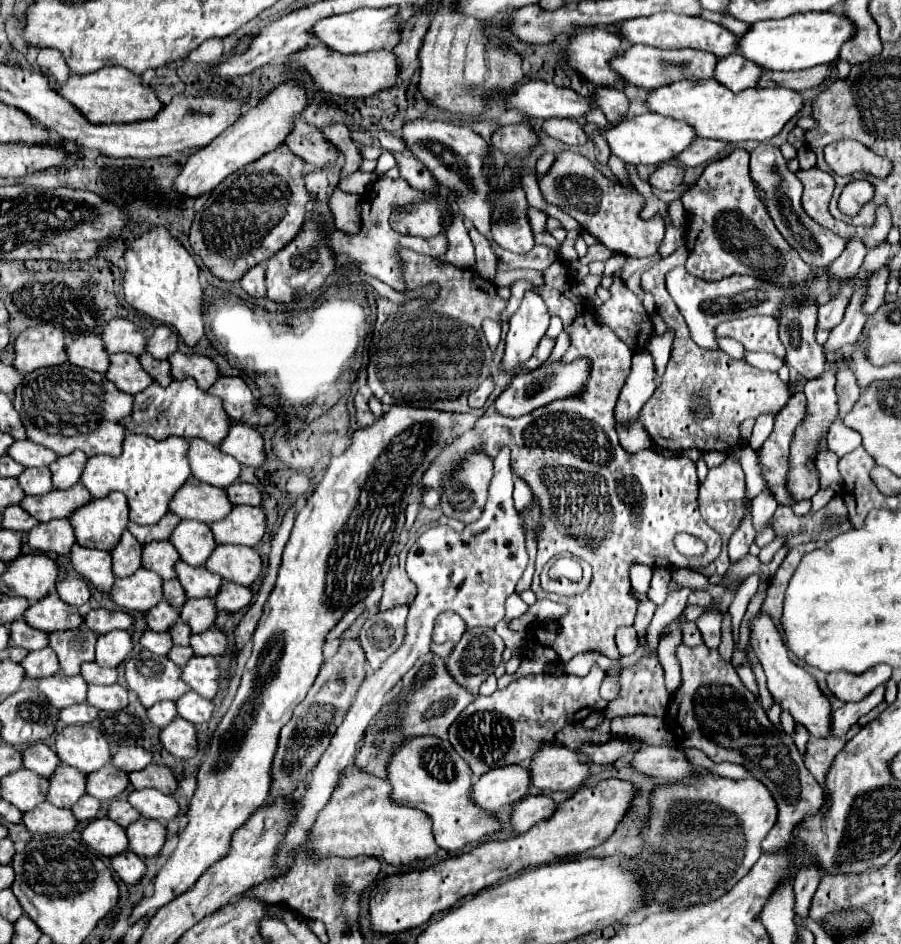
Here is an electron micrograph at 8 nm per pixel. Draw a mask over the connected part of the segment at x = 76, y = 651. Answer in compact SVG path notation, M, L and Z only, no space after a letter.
M84 625L66 631L48 633L48 645L54 649L64 675L78 675L80 665L94 661L94 639L98 635Z

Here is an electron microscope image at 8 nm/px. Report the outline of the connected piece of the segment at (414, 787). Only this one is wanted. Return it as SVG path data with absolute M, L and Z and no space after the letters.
M420 737L404 741L388 765L388 781L392 783L394 801L400 805L422 809L432 817L434 839L446 851L462 851L464 847L480 845L488 835L502 829L500 819L494 813L484 811L470 799L472 771L468 763L452 749L448 739Z

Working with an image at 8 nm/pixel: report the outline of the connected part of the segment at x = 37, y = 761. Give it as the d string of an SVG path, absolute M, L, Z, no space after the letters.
M46 743L30 745L22 751L22 767L38 773L40 777L50 777L50 773L60 765L60 759L56 753L52 753L52 747Z

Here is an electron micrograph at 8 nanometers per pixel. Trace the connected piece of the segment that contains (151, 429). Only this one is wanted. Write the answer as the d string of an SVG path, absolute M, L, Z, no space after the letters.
M182 379L182 381L172 381L168 387L152 383L150 387L134 395L132 413L122 421L122 425L130 433L132 431L144 433L154 439L164 439L168 435L178 435L184 439L200 437L212 445L218 445L226 437L230 421L220 401L216 401L216 397L198 389L198 385L192 379Z

